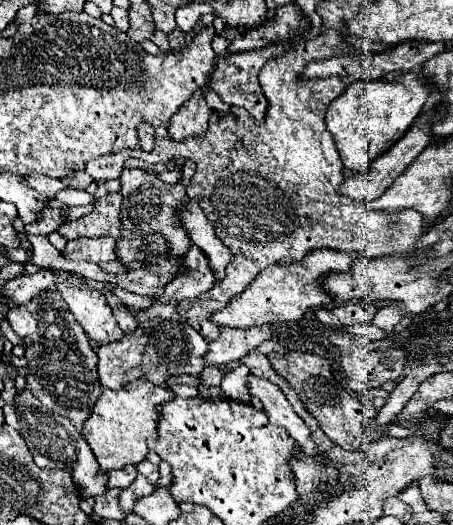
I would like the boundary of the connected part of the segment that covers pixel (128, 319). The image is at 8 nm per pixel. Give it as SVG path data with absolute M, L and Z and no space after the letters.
M106 290L106 292L102 292L104 296L106 297L106 300L109 304L109 306L114 307L112 310L114 310L114 316L116 316L116 320L118 320L118 324L120 324L120 328L124 330L124 332L132 332L134 328L136 328L136 318L132 316L132 312L128 312L128 308L124 308L122 306L122 302L110 292L110 290Z

